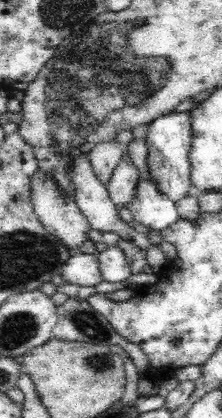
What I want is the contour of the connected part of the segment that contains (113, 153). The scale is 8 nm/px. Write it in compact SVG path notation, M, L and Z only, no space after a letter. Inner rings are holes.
M116 139L96 144L90 150L90 153L87 154L94 174L102 184L107 185L110 182L114 169L123 157L123 154L124 148L120 146Z

